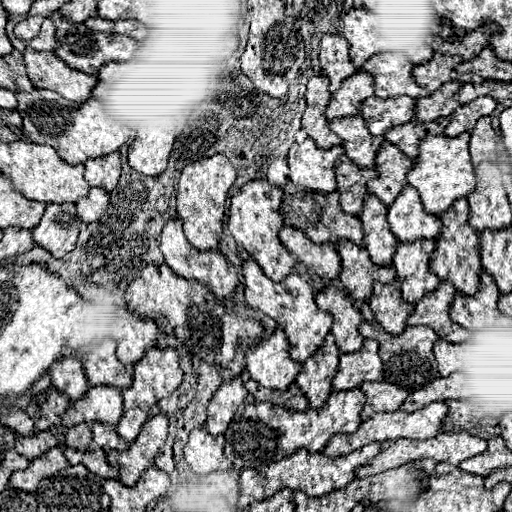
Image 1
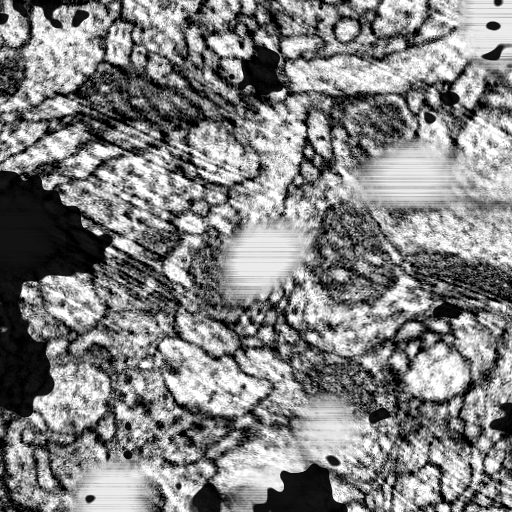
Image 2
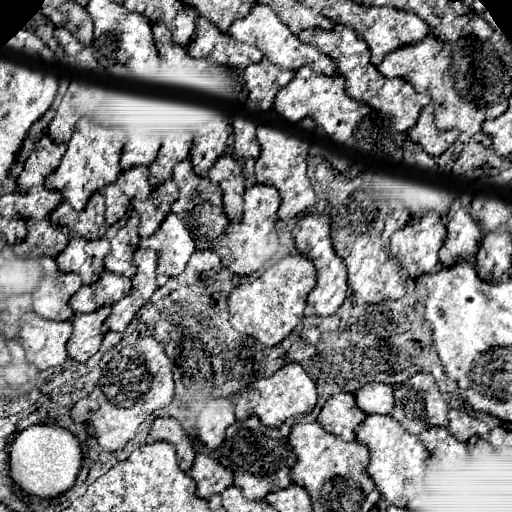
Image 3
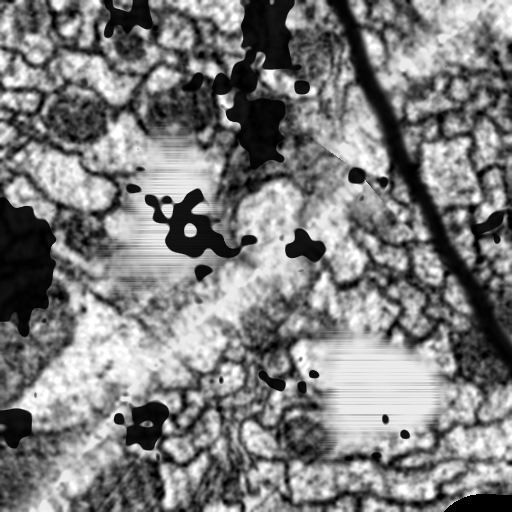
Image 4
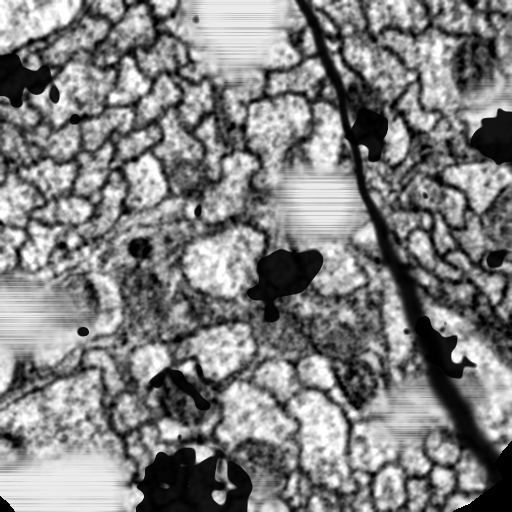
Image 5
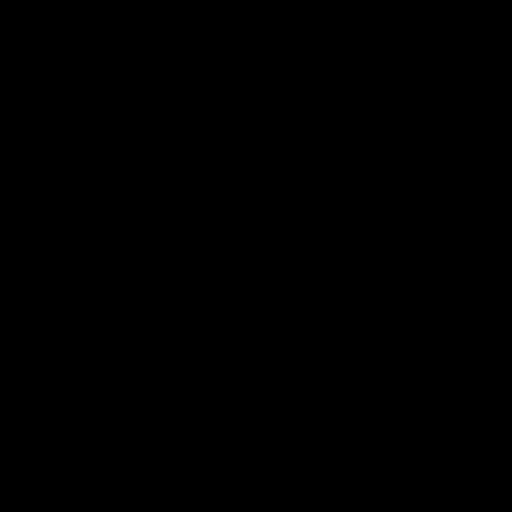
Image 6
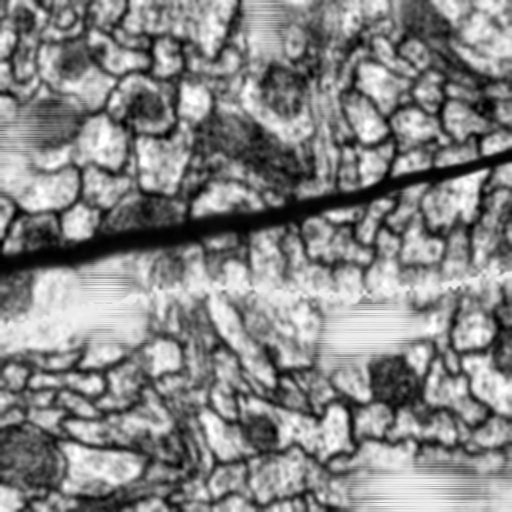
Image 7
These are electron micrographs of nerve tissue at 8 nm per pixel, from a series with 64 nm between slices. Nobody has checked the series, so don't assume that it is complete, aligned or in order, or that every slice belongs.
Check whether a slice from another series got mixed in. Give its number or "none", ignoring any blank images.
2

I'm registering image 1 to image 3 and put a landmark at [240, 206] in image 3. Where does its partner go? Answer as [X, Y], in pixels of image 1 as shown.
[289, 245]

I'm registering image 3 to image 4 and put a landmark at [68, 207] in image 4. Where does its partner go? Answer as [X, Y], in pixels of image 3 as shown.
[407, 434]

